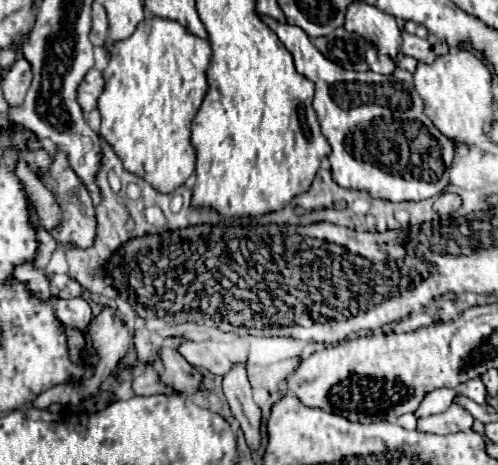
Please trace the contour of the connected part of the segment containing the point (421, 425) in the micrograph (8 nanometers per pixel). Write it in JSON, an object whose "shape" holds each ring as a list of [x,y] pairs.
{"shape":[[[450,404],[450,408],[442,414],[432,414],[426,420],[418,420],[418,430],[428,434],[450,434],[450,432],[466,432],[472,430],[472,414],[460,404]]]}

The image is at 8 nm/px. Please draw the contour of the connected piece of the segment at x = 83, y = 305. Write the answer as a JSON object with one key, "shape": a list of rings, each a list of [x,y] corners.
{"shape":[[[70,298],[54,300],[54,316],[70,328],[86,328],[90,324],[92,312],[84,298]]]}

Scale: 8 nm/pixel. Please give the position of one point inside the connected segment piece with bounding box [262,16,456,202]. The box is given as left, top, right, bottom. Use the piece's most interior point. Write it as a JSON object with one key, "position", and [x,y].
{"position":[373,119]}

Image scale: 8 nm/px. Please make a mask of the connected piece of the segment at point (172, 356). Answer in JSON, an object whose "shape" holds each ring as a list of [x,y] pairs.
{"shape":[[[166,338],[164,340],[164,346],[162,346],[162,362],[164,362],[162,382],[170,384],[176,392],[196,392],[202,386],[202,378],[176,352],[176,346],[180,342],[182,342],[180,338]]]}

